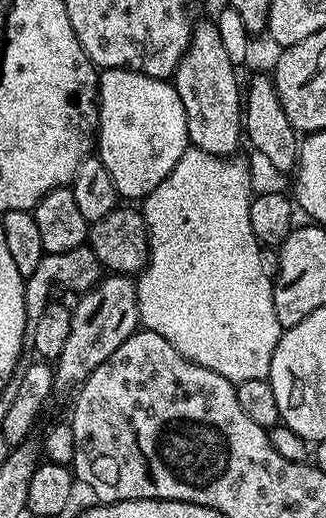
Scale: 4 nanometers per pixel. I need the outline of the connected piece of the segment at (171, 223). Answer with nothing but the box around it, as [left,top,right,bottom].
[136,147,284,385]

